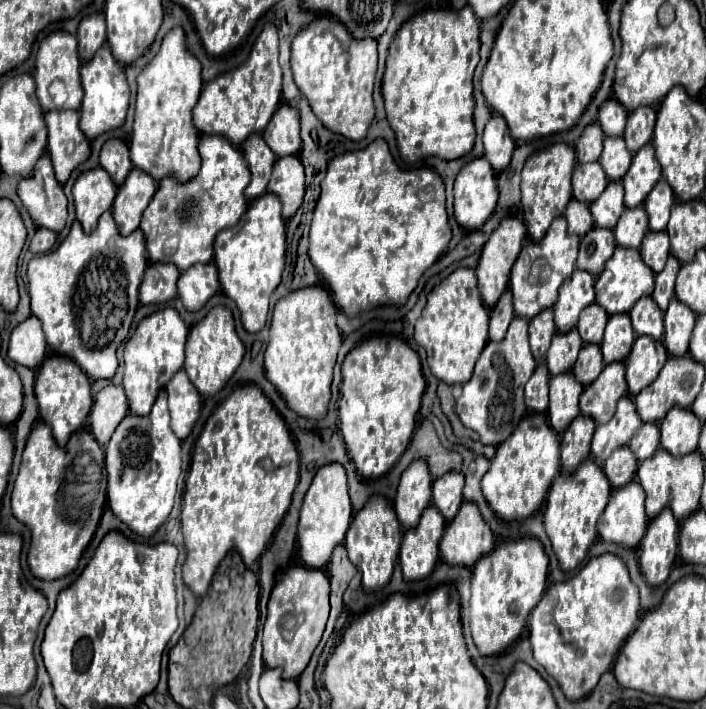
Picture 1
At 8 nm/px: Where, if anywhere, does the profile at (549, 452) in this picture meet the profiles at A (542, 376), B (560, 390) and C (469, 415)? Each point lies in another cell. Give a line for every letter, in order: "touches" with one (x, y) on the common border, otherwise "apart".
A: touches (537, 411)
B: touches (550, 425)
C: touches (513, 428)

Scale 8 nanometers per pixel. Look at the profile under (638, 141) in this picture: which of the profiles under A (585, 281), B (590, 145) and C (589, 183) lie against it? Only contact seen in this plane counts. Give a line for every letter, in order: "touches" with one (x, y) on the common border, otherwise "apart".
A: apart
B: apart
C: apart

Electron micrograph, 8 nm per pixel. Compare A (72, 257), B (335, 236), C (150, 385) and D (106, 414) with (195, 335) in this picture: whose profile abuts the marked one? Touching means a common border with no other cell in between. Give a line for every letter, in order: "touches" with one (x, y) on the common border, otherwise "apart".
A: apart
B: apart
C: touches (184, 348)
D: apart

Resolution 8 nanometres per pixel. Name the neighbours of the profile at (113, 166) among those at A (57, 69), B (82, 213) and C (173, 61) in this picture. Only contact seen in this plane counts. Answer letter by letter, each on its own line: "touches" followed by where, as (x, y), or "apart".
A: apart
B: touches (109, 175)
C: touches (129, 154)

